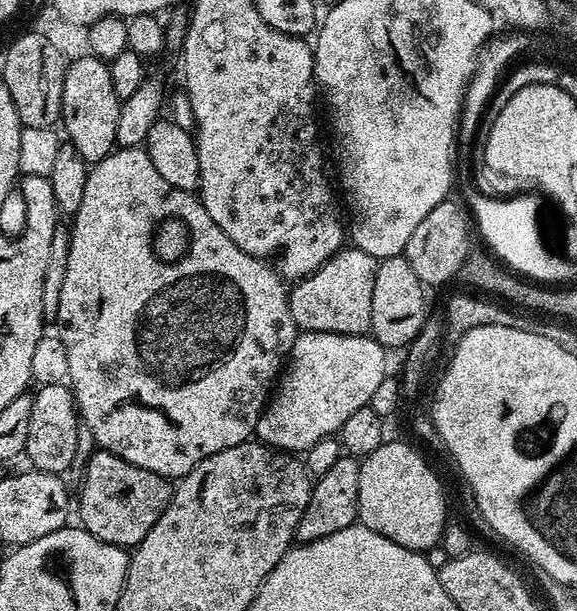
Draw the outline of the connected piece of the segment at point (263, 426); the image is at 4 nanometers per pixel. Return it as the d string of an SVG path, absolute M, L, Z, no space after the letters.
M298 332L291 347L287 364L275 385L275 392L257 421L256 440L272 449L283 449L294 455L304 454L325 437L340 434L343 423L359 407L367 405L375 395L379 383L387 379L385 373L387 350L371 335L335 335L334 333Z

